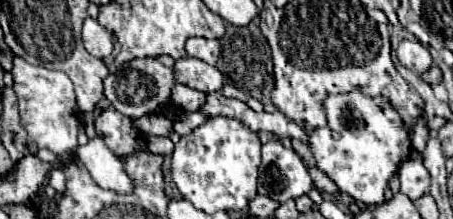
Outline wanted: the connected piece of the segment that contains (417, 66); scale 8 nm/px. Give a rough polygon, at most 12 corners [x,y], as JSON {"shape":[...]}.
{"shape":[[403,40],[397,60],[417,74],[433,64],[417,40]]}

